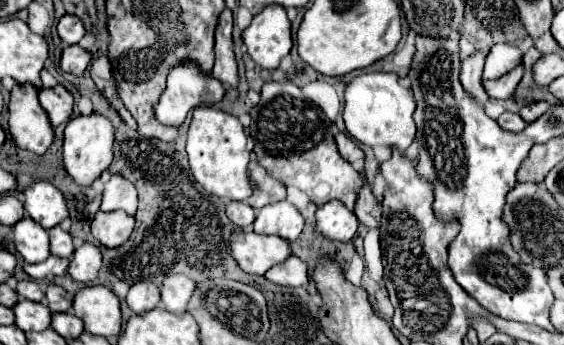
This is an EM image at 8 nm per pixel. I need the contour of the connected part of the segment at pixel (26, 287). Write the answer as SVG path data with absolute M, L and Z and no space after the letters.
M18 281L16 293L20 299L30 299L30 301L44 301L44 293L34 281Z

